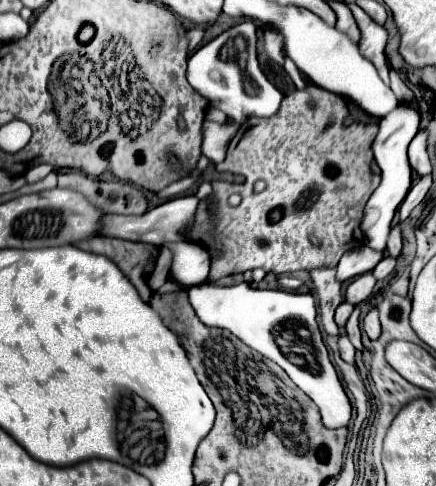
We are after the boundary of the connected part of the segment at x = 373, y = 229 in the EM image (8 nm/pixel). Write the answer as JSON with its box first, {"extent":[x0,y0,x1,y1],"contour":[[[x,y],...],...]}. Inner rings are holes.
{"extent":[362,103,420,251],"contour":[[[400,103],[394,111],[390,111],[386,117],[380,119],[380,131],[372,143],[372,151],[376,157],[376,163],[382,171],[382,181],[378,185],[378,189],[372,193],[370,201],[366,203],[364,209],[364,219],[362,219],[362,231],[368,239],[368,245],[376,251],[384,251],[386,249],[386,239],[390,235],[392,229],[392,219],[400,207],[400,203],[406,199],[408,189],[410,189],[410,163],[408,163],[408,145],[412,141],[412,137],[418,133],[418,125],[420,125],[420,115],[416,109],[412,109],[406,103]]]}

